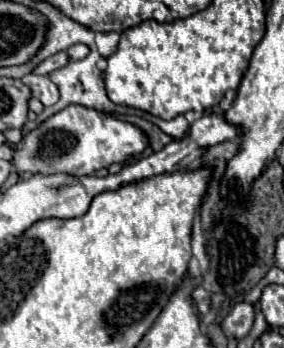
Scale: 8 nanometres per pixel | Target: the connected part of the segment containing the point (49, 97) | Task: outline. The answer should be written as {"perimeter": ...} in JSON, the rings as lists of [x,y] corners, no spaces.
{"perimeter":[[[31,73],[31,75],[21,77],[21,81],[31,89],[31,95],[37,97],[45,107],[55,105],[59,101],[59,89],[57,89],[57,85],[49,77]]]}

